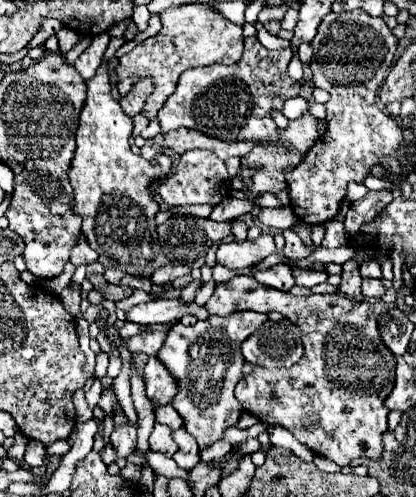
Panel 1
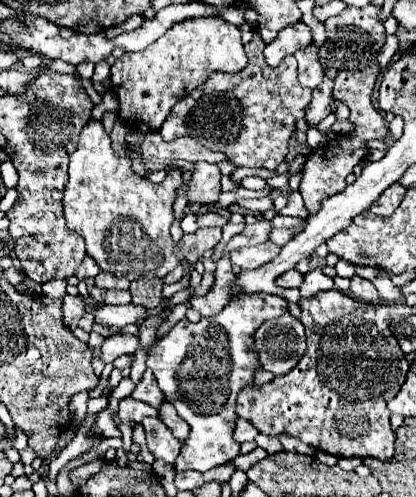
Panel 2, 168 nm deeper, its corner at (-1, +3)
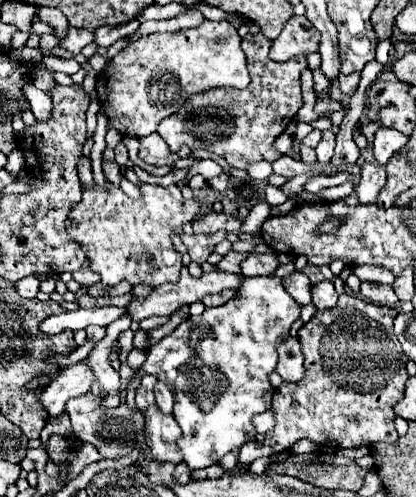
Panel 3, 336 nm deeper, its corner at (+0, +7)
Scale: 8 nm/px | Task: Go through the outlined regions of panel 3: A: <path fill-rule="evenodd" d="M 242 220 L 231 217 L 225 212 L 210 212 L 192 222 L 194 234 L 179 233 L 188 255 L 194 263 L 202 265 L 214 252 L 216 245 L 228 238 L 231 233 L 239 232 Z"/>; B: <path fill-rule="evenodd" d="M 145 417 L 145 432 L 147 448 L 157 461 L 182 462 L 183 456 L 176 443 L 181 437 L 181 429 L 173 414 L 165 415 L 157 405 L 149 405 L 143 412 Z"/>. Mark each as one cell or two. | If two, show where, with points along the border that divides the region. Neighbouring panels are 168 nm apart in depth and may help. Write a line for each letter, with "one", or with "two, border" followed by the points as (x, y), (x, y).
A: two, border (194, 234), (211, 233), (220, 229), (223, 229), (228, 234)
B: one

